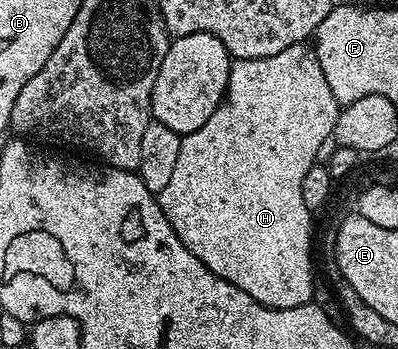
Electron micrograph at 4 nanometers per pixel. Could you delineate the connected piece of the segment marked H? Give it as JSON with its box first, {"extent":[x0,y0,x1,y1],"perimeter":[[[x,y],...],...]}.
{"extent":[157,43,341,309],"perimeter":[[[294,43],[289,49],[281,49],[281,53],[273,53],[273,57],[268,59],[237,59],[232,62],[229,73],[229,85],[227,94],[223,97],[223,103],[193,133],[182,136],[181,154],[177,156],[177,166],[173,168],[173,174],[169,176],[169,185],[165,189],[157,192],[157,198],[169,225],[181,237],[185,249],[201,261],[217,277],[237,285],[237,289],[245,289],[253,301],[257,301],[266,307],[276,307],[277,309],[293,309],[306,303],[312,302],[315,295],[315,275],[311,272],[311,219],[313,213],[305,205],[305,200],[301,197],[301,185],[305,185],[305,173],[316,166],[319,150],[323,147],[326,139],[330,140],[335,134],[335,122],[341,110],[340,103],[334,99],[333,92],[329,89],[329,84],[325,81],[325,76],[321,71],[321,63],[315,56],[314,50],[310,46]]]}

